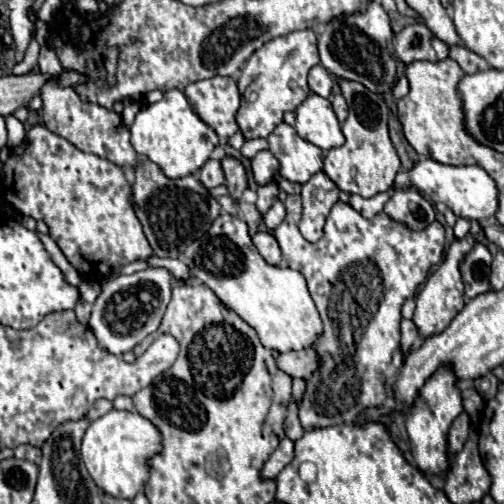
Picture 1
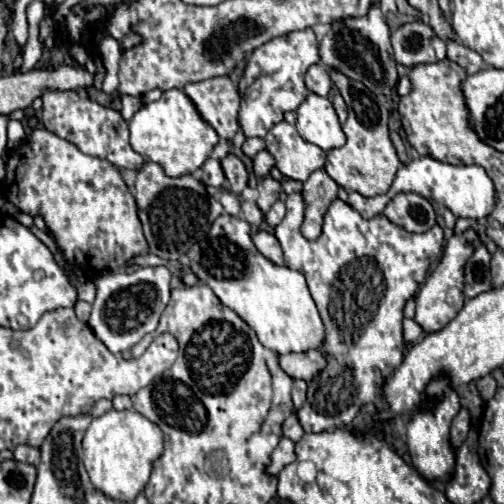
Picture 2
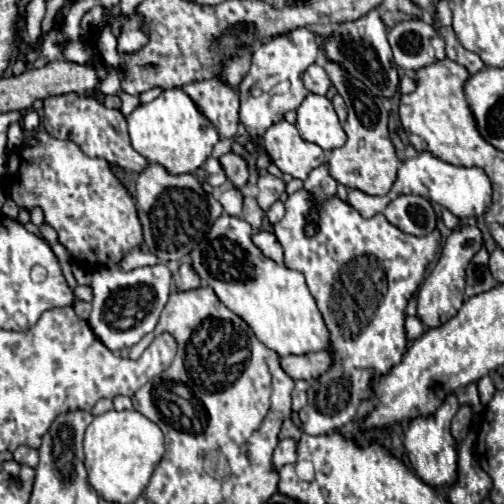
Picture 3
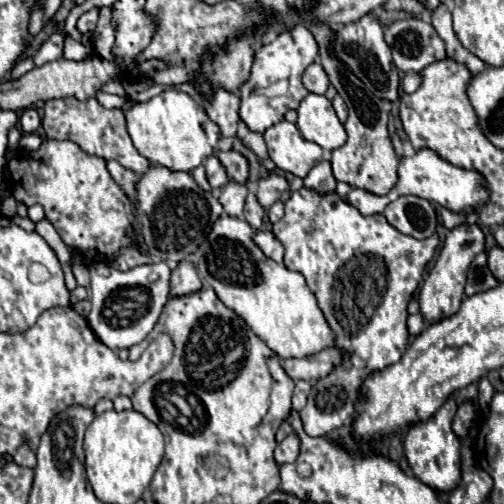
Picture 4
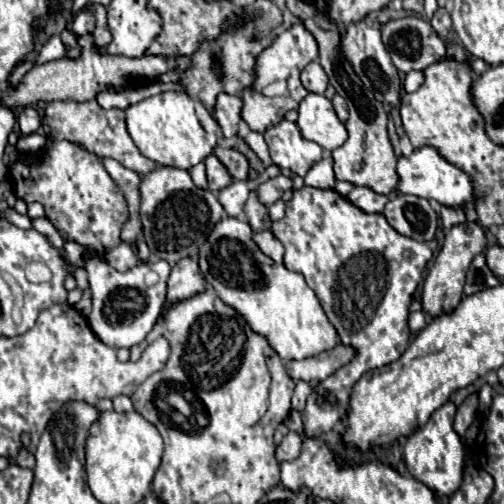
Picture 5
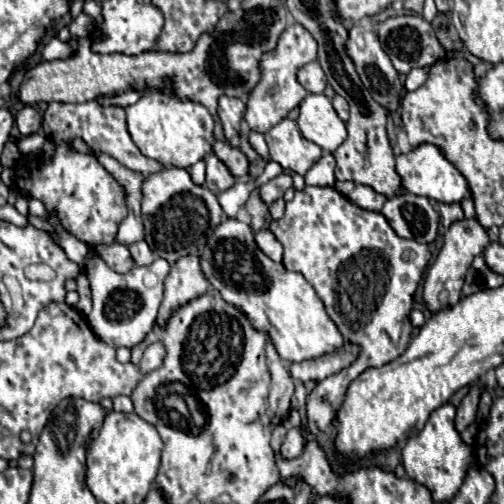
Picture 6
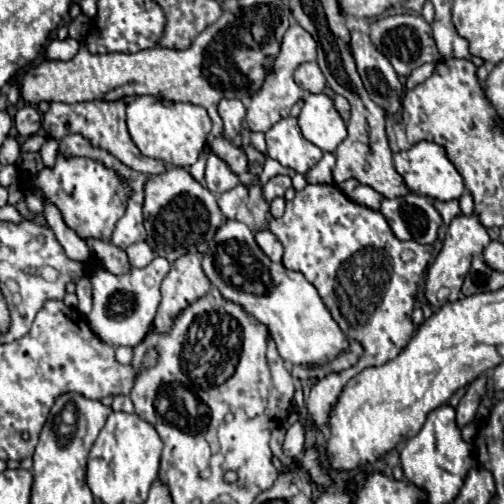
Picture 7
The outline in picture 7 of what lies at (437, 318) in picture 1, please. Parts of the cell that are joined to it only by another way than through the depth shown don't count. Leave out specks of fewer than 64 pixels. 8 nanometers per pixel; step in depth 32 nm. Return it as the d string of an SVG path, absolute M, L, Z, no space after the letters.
M476 212L472 216L460 214L460 216L456 216L456 220L452 220L452 224L448 228L448 234L446 234L446 240L444 240L444 246L442 246L440 254L436 256L434 264L430 266L428 278L426 278L426 298L428 298L428 302L434 308L440 306L440 302L438 302L438 290L442 286L446 286L450 290L450 294L448 294L450 302L458 300L460 286L462 286L462 280L464 280L464 276L466 276L468 268L470 268L472 258L480 256L482 250L488 246L488 242L490 242L490 236L488 236L486 228L480 224L480 218L476 216Z

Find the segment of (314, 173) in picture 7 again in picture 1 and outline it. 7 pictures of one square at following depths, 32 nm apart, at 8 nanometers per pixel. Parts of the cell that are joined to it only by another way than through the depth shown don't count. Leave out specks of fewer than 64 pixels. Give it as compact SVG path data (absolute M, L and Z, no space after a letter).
M316 172L304 186L302 186L302 222L300 232L306 240L316 242L322 238L322 228L330 208L338 202L338 188L324 176L324 172Z

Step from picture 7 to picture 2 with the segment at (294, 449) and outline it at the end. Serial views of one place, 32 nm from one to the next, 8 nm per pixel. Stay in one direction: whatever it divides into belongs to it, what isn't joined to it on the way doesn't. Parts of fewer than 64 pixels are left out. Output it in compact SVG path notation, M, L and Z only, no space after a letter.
M282 438L280 444L276 446L276 450L272 452L272 462L268 466L270 474L278 474L286 464L294 462L296 454L294 454L294 442L288 438Z

